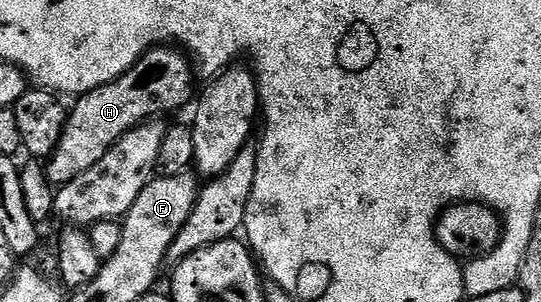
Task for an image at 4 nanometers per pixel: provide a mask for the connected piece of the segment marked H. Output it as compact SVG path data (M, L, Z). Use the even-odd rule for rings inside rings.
M163 44L140 56L140 60L136 60L136 64L116 81L81 95L75 101L78 103L69 107L62 138L48 159L46 174L50 181L55 187L71 182L80 176L80 172L88 172L88 168L92 168L92 164L96 164L96 160L100 160L100 156L104 156L104 152L108 152L108 148L120 140L120 136L141 122L166 116L162 114L170 114L181 106L189 107L196 98L194 74L196 70L191 59L181 49Z

